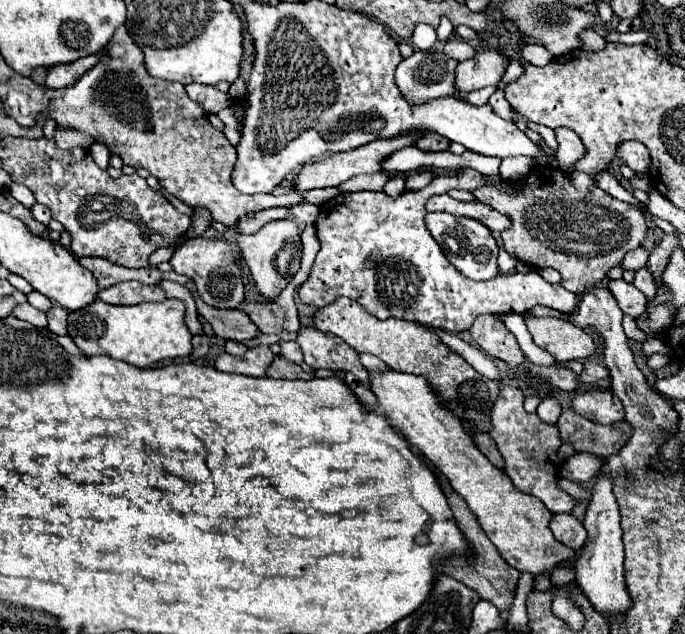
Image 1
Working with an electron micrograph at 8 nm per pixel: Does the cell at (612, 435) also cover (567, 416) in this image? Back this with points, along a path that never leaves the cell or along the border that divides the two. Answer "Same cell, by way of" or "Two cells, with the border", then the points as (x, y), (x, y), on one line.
Same cell, by way of (590, 428)

